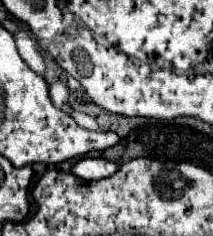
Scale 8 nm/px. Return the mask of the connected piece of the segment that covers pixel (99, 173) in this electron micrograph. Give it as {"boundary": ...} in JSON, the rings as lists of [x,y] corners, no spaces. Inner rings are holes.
{"boundary":[[[85,157],[85,159],[79,159],[73,167],[71,167],[71,173],[77,175],[79,179],[85,179],[85,181],[97,181],[97,179],[103,179],[103,177],[109,177],[117,171],[117,165],[113,161],[107,161],[103,157]]]}

